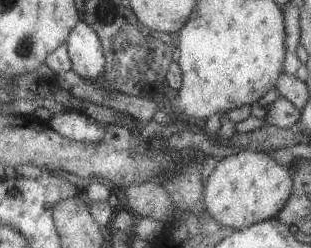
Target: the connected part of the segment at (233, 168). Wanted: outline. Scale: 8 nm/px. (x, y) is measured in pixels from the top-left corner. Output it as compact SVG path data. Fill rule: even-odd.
M240 150L220 158L208 175L202 189L203 210L220 225L233 230L247 228L256 222L274 218L290 197L292 184L288 167L278 163L270 154Z

